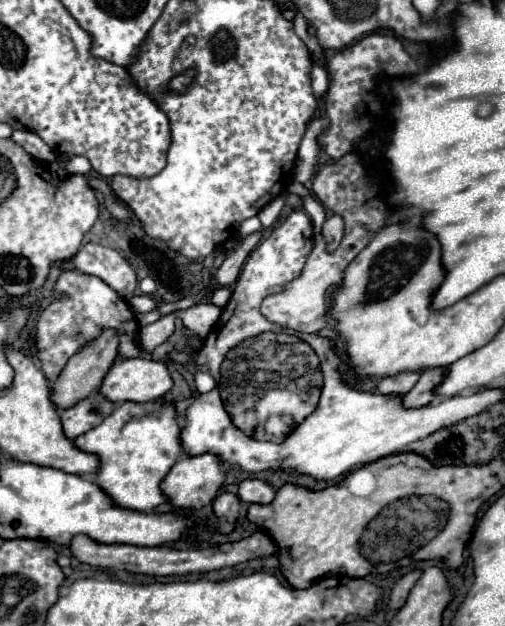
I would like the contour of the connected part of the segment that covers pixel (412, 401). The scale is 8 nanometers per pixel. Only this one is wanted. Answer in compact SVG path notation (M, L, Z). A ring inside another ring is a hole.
M430 368L424 370L420 380L416 382L416 386L402 396L402 406L404 408L422 408L426 404L430 404L430 400L434 398L434 388L436 384L440 384L440 380L444 378L444 368Z

